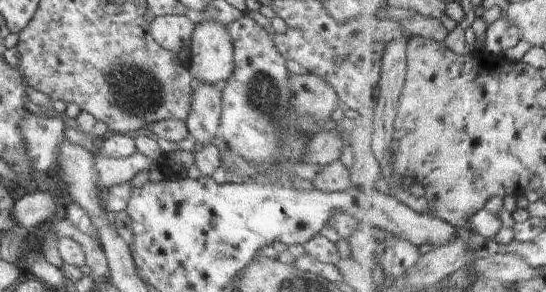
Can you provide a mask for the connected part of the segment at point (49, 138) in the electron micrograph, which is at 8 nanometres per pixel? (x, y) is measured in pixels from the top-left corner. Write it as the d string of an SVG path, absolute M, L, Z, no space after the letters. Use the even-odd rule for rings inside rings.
M28 113L19 122L19 131L27 148L27 158L36 174L52 168L58 156L58 145L62 142L65 125L61 118L47 119Z

